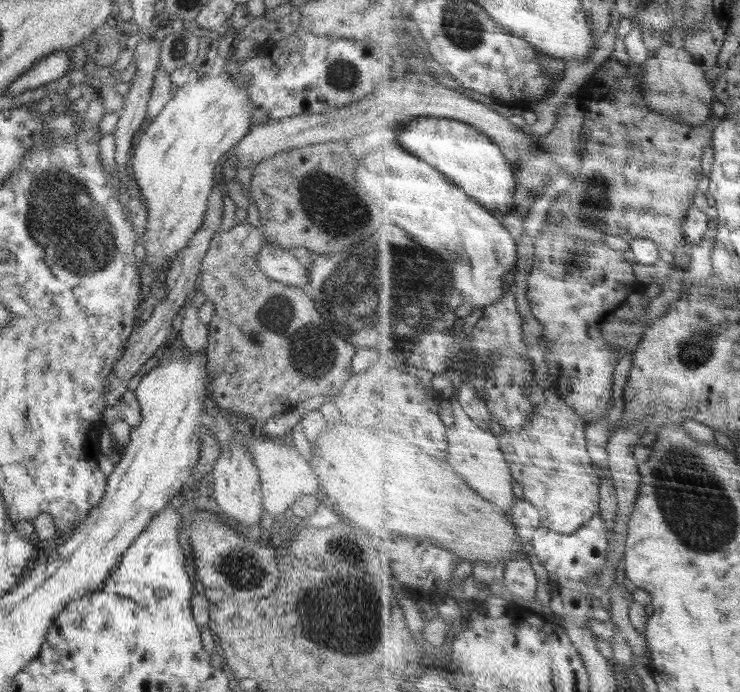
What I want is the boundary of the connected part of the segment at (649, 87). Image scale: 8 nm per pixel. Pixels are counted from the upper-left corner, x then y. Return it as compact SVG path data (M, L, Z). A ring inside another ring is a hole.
M666 46L662 50L654 51L654 56L643 65L643 68L645 72L642 76L642 87L650 108L656 112L663 112L679 123L696 126L712 123L712 104L717 100L716 86L709 82L707 72L697 64L697 58L690 50L686 52L674 46Z

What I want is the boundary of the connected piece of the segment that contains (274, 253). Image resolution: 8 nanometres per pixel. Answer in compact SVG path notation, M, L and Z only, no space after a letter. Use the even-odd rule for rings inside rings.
M264 244L255 256L256 264L270 278L282 284L307 290L309 284L307 267L302 265L293 251L280 249L274 244Z

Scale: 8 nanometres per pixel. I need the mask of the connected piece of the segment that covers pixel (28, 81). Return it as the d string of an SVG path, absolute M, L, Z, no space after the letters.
M54 52L37 61L33 68L23 72L10 88L6 90L8 97L22 95L27 90L35 90L62 78L70 71L70 58L67 52Z

